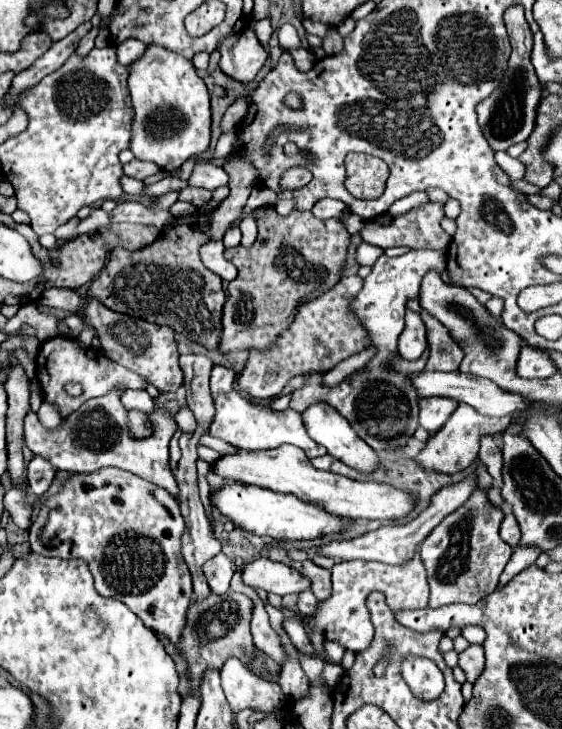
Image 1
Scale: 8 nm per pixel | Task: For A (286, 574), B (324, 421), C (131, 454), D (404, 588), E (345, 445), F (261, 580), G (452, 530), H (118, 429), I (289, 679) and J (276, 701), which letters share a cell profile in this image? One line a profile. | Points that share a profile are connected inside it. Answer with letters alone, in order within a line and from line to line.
A F
B E
C H
D
G
I
J

